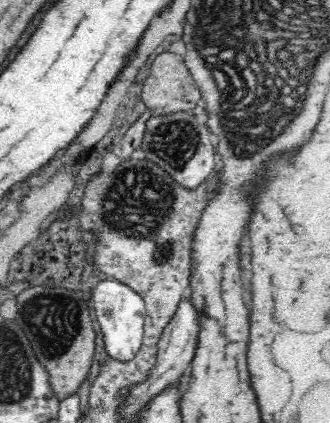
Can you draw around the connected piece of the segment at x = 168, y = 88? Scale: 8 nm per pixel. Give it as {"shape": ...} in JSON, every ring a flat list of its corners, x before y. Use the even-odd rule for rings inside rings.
{"shape":[[165,51,156,56,149,75,144,80,141,99,147,108,154,113,154,116,188,113,198,106,201,94,185,65,184,55]]}

